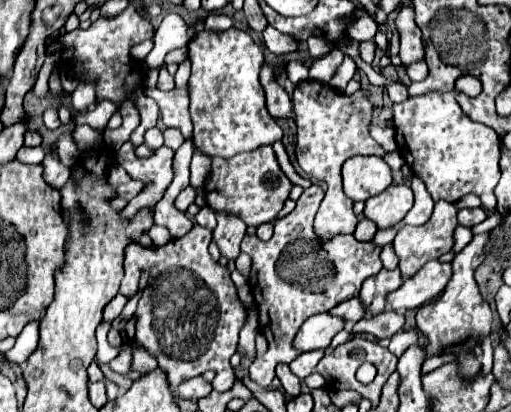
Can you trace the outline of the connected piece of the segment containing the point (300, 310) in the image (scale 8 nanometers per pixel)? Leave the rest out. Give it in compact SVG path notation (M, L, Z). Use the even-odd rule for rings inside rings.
M312 184L308 190L302 192L302 196L296 202L296 208L276 220L274 224L274 236L268 242L262 242L258 236L244 236L242 240L242 252L252 256L252 270L254 276L250 274L250 288L260 312L260 334L268 340L268 350L266 354L262 354L258 360L254 360L250 364L250 378L260 384L260 386L270 386L272 378L274 378L274 368L284 362L292 362L296 356L300 356L300 352L296 348L292 348L292 340L296 336L296 332L300 330L300 326L304 324L306 318L310 318L312 314L320 314L320 312L330 312L336 304L358 296L362 282L368 276L374 276L382 270L382 262L380 262L380 252L382 248L376 244L368 244L368 242L358 242L354 238L354 234L346 234L346 236L334 236L334 240L322 242L318 240L318 234L314 232L314 214L320 206L324 198L324 190L316 184ZM294 244L298 244L298 250L290 250Z

